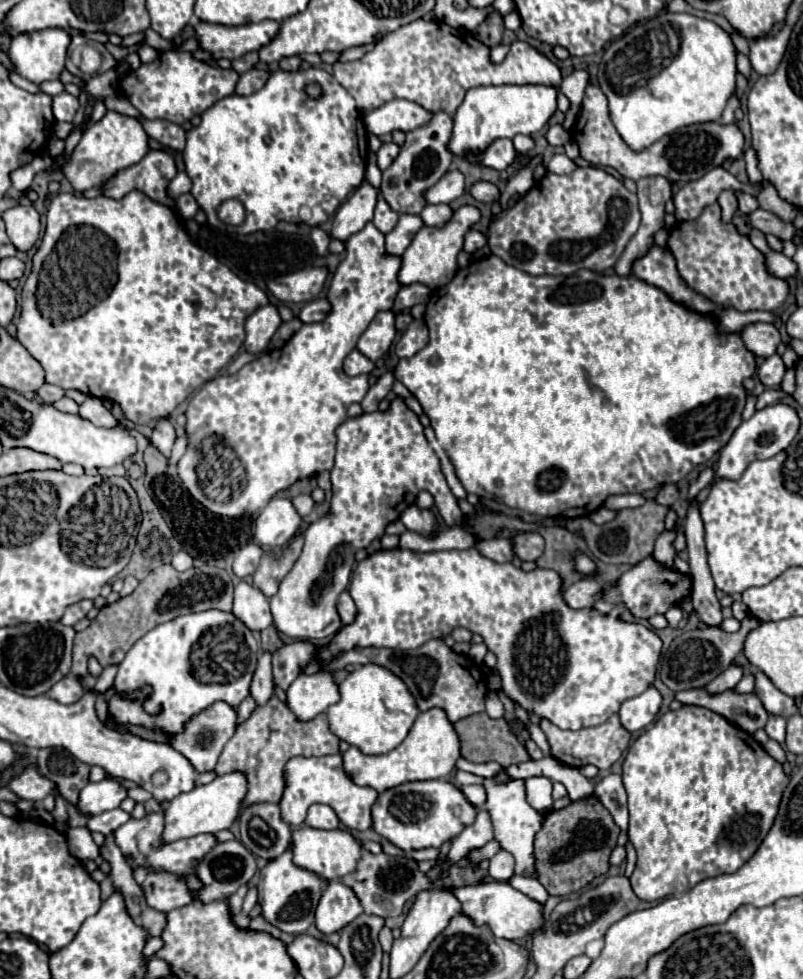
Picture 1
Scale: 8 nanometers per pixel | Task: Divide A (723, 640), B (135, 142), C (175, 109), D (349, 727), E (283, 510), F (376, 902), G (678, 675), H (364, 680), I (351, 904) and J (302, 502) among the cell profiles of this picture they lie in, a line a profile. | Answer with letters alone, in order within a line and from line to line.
A G
B
C
D H
E
F
I
J

